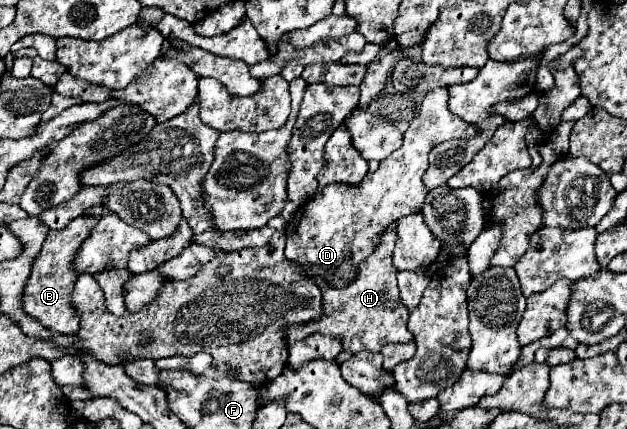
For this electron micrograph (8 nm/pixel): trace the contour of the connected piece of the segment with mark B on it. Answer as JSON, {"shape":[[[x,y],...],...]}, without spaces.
{"shape":[[[80,216],[80,218],[72,220],[60,232],[50,230],[40,254],[34,258],[30,278],[26,280],[26,286],[24,286],[22,308],[26,310],[26,314],[36,318],[42,326],[46,326],[52,332],[76,334],[76,330],[78,330],[78,316],[74,314],[74,308],[70,306],[70,294],[72,294],[74,276],[76,276],[72,270],[72,262],[74,262],[74,254],[78,252],[80,244],[86,240],[86,236],[94,228],[94,224],[98,224],[98,218]]]}

